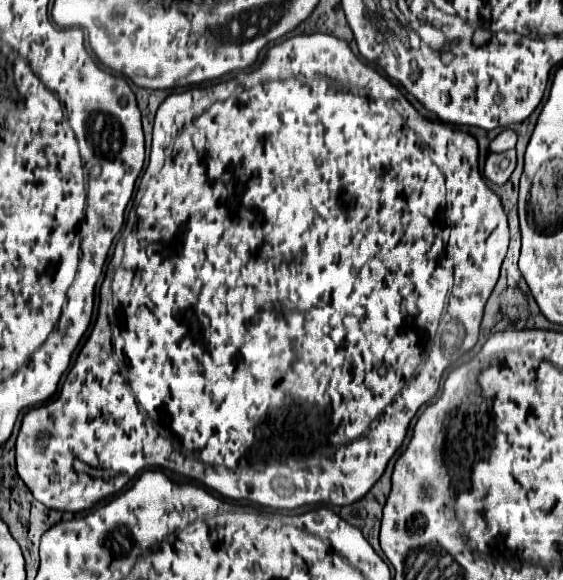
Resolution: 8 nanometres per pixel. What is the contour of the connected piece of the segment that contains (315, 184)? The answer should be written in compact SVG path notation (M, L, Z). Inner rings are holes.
M312 33L312 35L296 35L296 37L290 37L274 47L270 47L264 63L256 71L238 73L234 79L220 81L220 83L212 85L210 89L208 87L194 87L184 93L172 93L162 101L162 105L158 107L156 117L154 117L150 163L148 163L148 169L144 171L144 177L139 183L133 208L128 215L121 236L116 243L112 260L108 264L109 268L106 269L106 276L104 276L100 288L101 300L98 317L84 347L80 349L76 361L72 365L72 369L66 375L66 381L64 381L64 387L62 387L58 399L54 403L36 407L34 411L30 409L22 421L22 427L20 427L20 433L16 439L16 469L18 469L20 479L32 491L34 499L38 499L46 507L58 509L58 511L78 513L78 511L92 509L102 499L116 495L138 473L142 473L144 469L150 469L150 467L158 467L158 469L182 475L188 481L200 483L200 485L220 493L222 497L236 499L236 501L246 499L246 501L254 501L264 507L272 507L272 509L292 511L292 509L298 509L304 505L318 505L318 503L352 505L354 501L362 499L372 489L372 485L382 477L390 457L402 445L406 431L408 431L408 425L410 425L412 417L416 415L418 407L422 403L426 403L436 393L444 369L450 367L462 353L470 351L476 345L486 299L498 281L500 265L502 265L506 251L508 251L510 229L508 229L508 217L506 217L506 211L504 211L500 197L486 185L486 181L480 175L478 143L468 131L462 129L462 133L460 133L458 127L454 127L454 125L444 125L442 121L428 119L428 117L420 115L414 109L414 105L402 95L402 91L396 85L392 85L386 77L382 77L376 69L362 63L352 53L352 49L346 41L336 39L332 35L326 35L326 33ZM450 205L454 211L454 223L450 221L450 213L448 213ZM374 419L376 419L376 431L368 431L368 427L372 425ZM76 459L80 459L86 467L74 467Z

